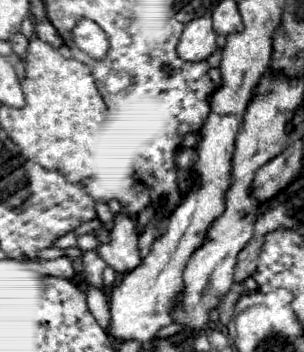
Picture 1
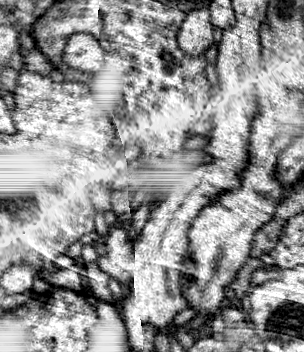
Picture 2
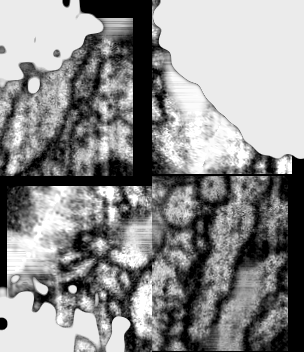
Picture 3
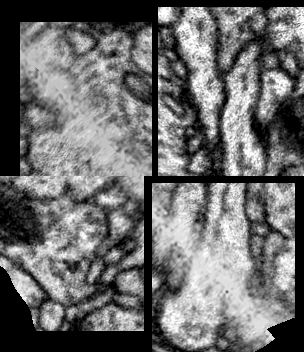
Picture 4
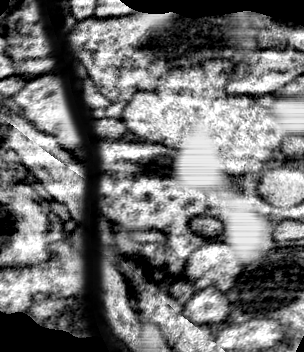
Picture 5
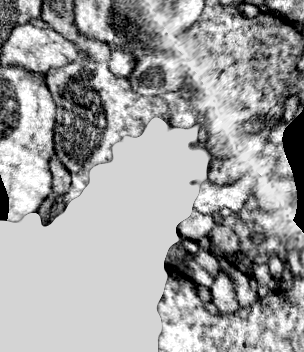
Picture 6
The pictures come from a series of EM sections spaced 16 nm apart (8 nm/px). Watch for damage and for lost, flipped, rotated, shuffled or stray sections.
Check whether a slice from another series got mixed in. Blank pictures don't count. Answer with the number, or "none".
6

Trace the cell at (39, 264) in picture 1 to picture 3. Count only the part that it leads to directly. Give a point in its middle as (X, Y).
(77, 273)

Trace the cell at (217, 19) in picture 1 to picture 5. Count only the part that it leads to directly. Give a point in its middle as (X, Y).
(202, 307)

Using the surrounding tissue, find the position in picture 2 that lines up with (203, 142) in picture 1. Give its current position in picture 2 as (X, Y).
(214, 130)

